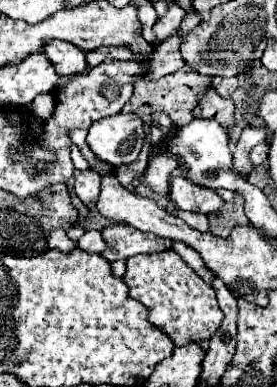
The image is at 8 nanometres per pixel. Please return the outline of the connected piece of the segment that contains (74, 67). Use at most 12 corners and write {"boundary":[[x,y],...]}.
{"boundary":[[48,39],[42,53],[60,77],[86,69],[84,53],[74,45]]}

